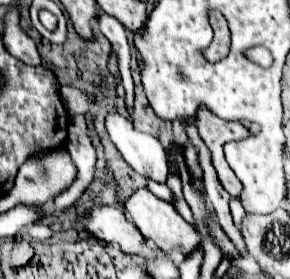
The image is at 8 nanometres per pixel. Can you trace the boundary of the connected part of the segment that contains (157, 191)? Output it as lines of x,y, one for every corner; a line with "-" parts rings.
148,181
148,191
152,191
156,197
160,197
160,199
166,199
166,201
172,201
172,193
170,193
170,189
166,187
166,185
160,185
158,181
154,183
154,181

